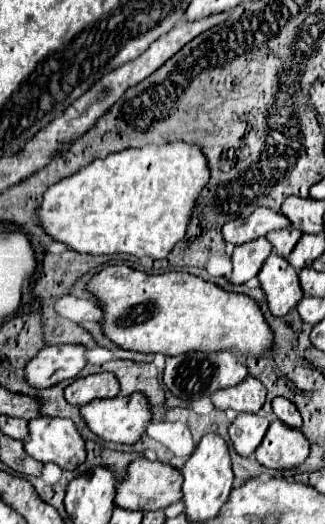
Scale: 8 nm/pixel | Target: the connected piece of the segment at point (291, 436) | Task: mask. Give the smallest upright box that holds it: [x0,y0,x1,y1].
[254,421,308,469]

